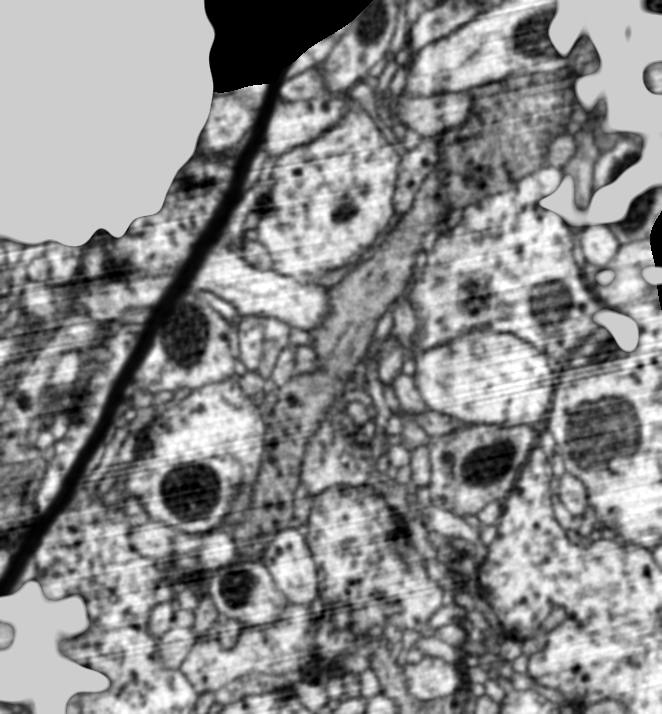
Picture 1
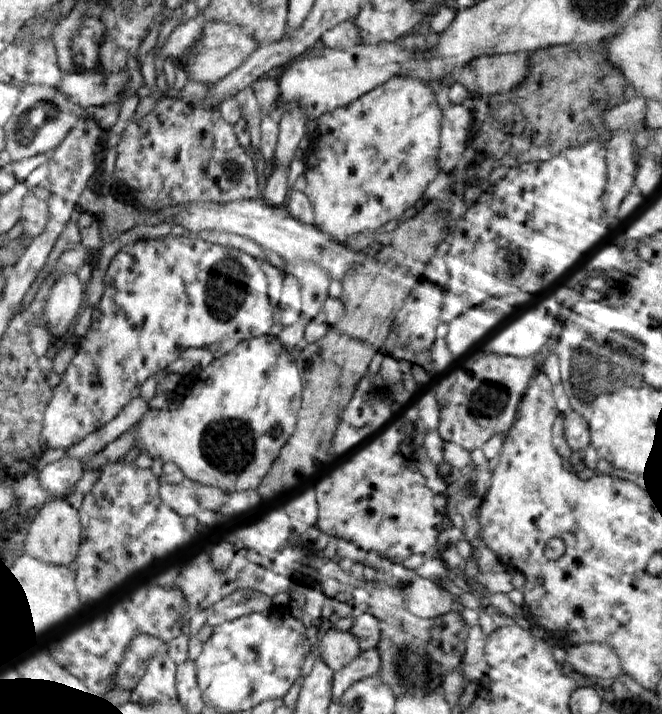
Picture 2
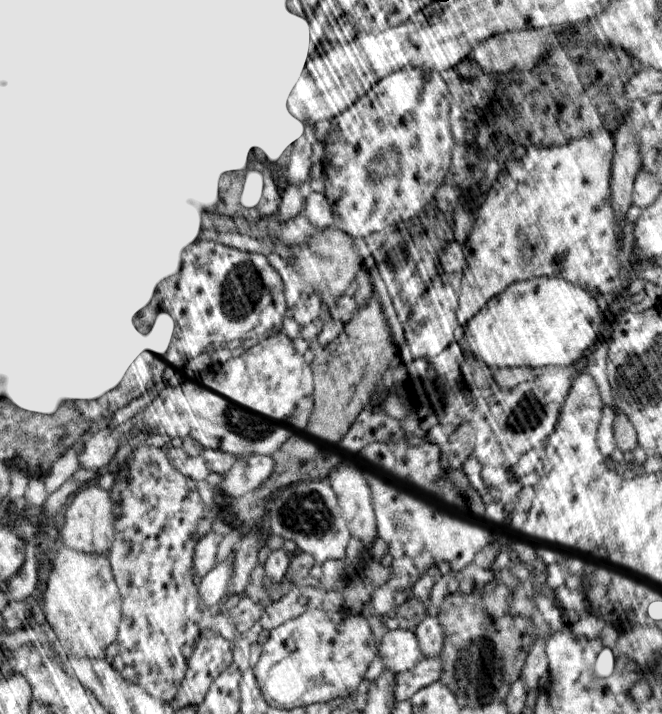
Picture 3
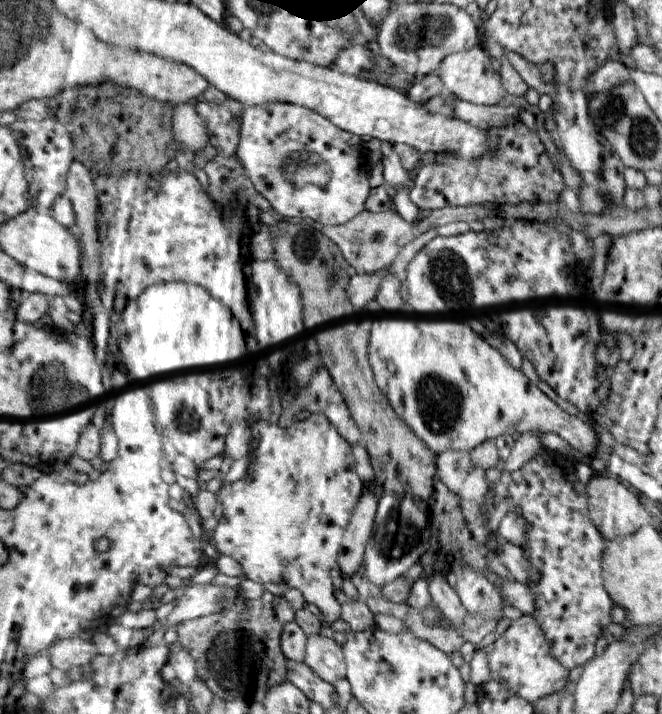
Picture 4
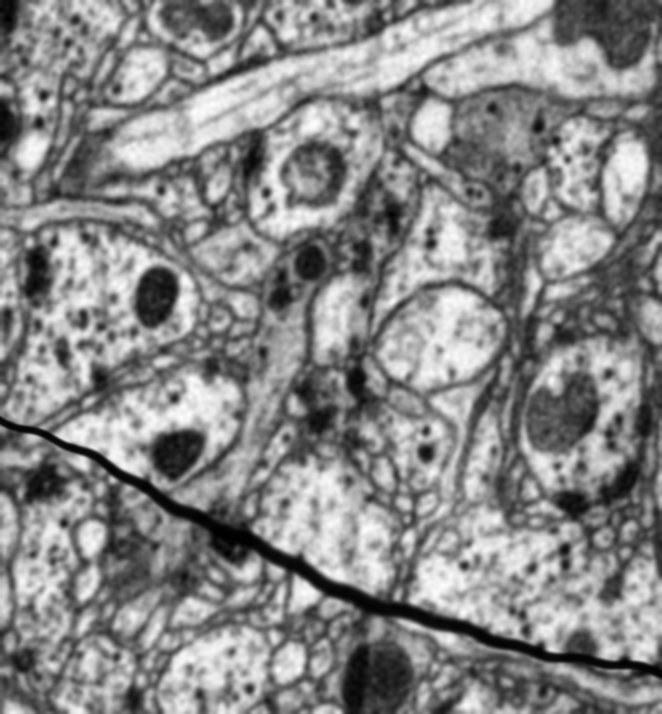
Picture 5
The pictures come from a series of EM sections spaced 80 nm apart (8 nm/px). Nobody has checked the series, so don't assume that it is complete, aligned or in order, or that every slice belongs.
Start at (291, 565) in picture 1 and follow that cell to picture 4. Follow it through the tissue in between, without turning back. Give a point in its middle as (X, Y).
(356, 534)

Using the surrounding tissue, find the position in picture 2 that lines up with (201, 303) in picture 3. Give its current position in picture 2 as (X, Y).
(179, 304)

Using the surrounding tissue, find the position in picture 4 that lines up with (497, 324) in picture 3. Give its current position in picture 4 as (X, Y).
(212, 340)

